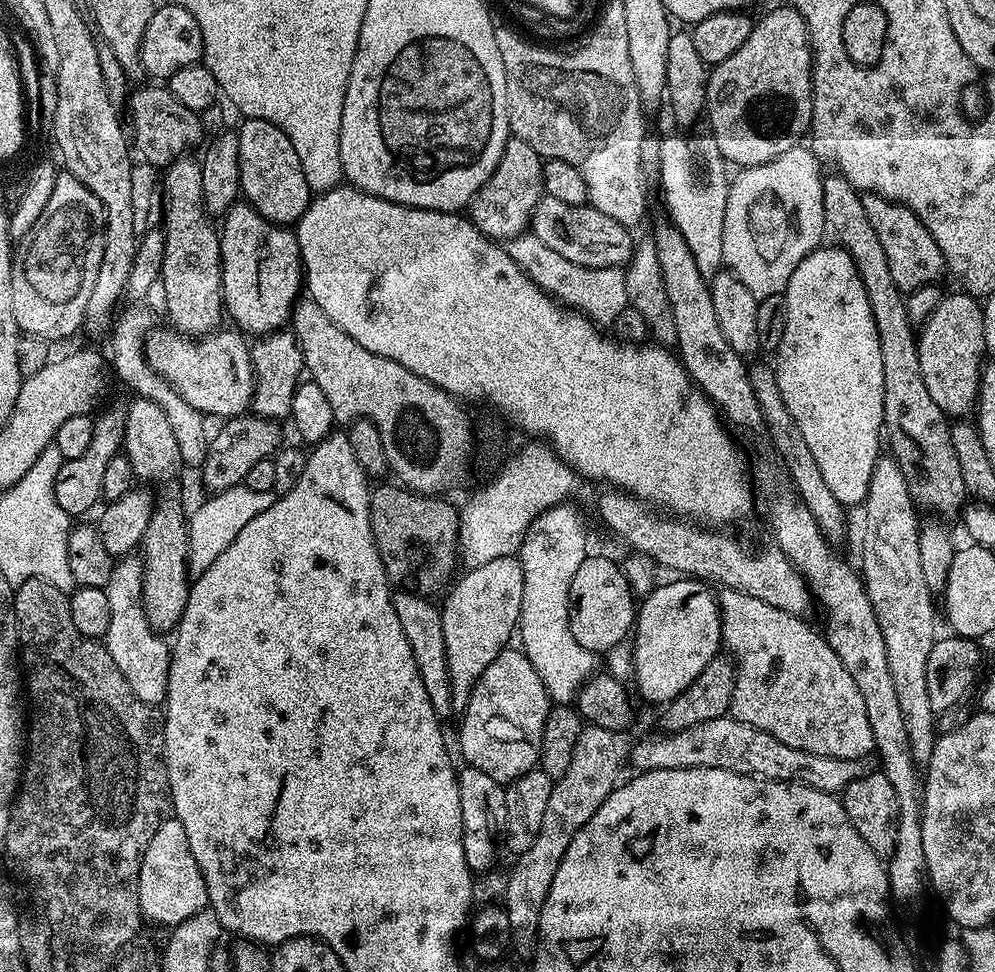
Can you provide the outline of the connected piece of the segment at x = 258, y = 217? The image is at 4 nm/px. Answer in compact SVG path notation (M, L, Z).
M237 202L228 207L222 217L224 229L219 229L220 237L220 269L222 270L222 286L224 287L224 306L230 320L241 333L259 338L269 332L281 331L291 321L292 309L301 299L305 287L304 263L300 257L300 247L295 231L283 224L270 222L250 203Z

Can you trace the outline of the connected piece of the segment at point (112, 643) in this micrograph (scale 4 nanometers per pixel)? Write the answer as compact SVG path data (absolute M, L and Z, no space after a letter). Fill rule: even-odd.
M129 554L116 560L114 574L110 574L106 589L110 598L110 627L107 628L102 643L110 658L114 658L118 670L122 670L130 690L134 690L142 702L160 706L168 698L168 671L172 653L169 641L154 631L146 618L143 585L144 562L139 555Z

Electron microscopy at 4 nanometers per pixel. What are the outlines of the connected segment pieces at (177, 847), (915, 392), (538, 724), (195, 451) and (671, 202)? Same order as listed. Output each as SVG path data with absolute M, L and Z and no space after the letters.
M178 819L164 820L162 826L158 826L154 838L150 838L150 846L146 846L140 867L138 902L141 917L147 923L149 920L152 924L168 924L167 926L186 922L186 918L208 908L208 891L202 870L198 870L198 862L194 862L194 854L190 854L186 826L182 826Z
M839 174L824 176L822 186L822 208L824 210L825 225L837 236L839 247L845 248L854 258L854 266L862 278L862 286L866 286L866 298L870 298L870 310L874 314L874 324L878 326L878 338L882 350L882 366L884 367L884 427L886 433L886 446L890 455L898 462L902 470L902 478L906 478L906 486L910 490L912 500L917 509L928 512L937 512L937 517L948 518L961 511L965 507L966 491L963 484L961 467L958 466L958 456L954 454L954 442L952 441L952 429L949 417L944 415L943 410L930 398L930 390L926 390L926 382L922 382L922 366L918 362L918 339L914 331L914 325L908 316L904 305L905 293L894 282L890 274L890 262L886 262L886 254L882 251L882 242L870 226L870 218L866 218L866 209L862 206L862 195L846 178Z
M519 647L503 648L498 658L494 658L494 662L490 662L490 666L482 670L463 705L464 721L460 724L460 752L464 755L463 763L469 768L482 770L482 774L490 774L494 782L505 786L531 768L537 767L542 750L542 730L546 726L549 707L548 691L546 686L542 686L542 678L538 678L538 670L530 666Z
M130 306L123 313L117 315L113 323L110 338L106 348L103 347L102 353L106 363L111 368L113 375L118 376L137 397L152 400L162 406L169 419L170 426L173 427L174 438L178 441L178 448L181 463L185 466L203 467L205 456L208 453L209 433L206 432L206 418L204 414L184 398L169 383L166 382L148 363L144 356L144 337L154 326L151 314L142 306Z
M688 134L680 135L684 136L668 136L658 144L664 208L668 211L667 219L682 234L686 246L690 246L690 254L694 254L700 273L711 278L721 271L724 262L722 234L730 176L724 173L726 161L713 140L691 140Z

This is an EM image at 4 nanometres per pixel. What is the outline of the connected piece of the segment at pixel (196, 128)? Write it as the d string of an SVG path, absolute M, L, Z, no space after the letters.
M152 86L156 88L140 88L131 93L126 101L130 125L130 140L138 153L139 159L152 164L157 170L163 170L181 156L191 153L192 147L205 139L200 113L182 106L178 98L167 86Z

